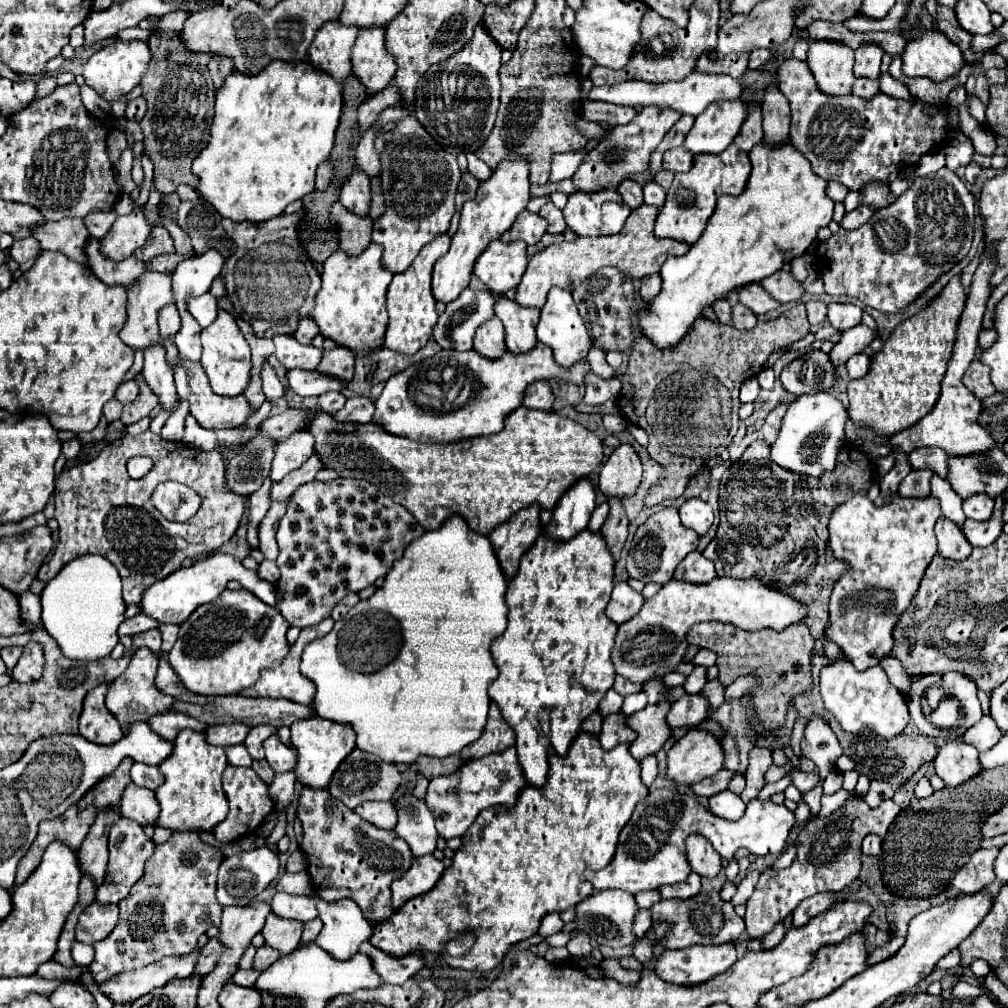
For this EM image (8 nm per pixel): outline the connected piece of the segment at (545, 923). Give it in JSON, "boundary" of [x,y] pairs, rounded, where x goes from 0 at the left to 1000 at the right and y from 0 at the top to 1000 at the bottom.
{"boundary":[[[546,905],[546,909],[540,909],[540,911],[538,911],[538,917],[536,917],[536,921],[534,921],[534,927],[542,931],[542,929],[546,929],[546,927],[556,925],[558,919],[560,919],[560,917],[558,917],[556,909],[550,907],[550,905]]]}

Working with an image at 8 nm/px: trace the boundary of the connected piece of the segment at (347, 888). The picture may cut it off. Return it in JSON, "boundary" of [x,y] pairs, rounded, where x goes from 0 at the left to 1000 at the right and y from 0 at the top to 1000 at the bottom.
{"boundary":[[[300,782],[294,810],[302,823],[298,843],[306,851],[312,885],[325,895],[349,891],[359,901],[363,913],[385,913],[391,907],[387,899],[387,877],[409,857],[409,845],[403,835],[393,825],[373,821],[359,813],[319,782]]]}

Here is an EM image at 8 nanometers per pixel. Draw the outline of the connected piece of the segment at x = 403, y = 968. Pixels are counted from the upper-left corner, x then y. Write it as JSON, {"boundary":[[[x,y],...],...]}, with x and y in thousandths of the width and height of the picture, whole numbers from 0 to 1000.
{"boundary":[[[365,933],[359,936],[357,944],[367,948],[371,962],[385,976],[401,976],[405,970],[409,970],[421,958],[421,950],[415,950],[413,946],[383,948],[383,944],[379,944],[377,940],[371,940]]]}

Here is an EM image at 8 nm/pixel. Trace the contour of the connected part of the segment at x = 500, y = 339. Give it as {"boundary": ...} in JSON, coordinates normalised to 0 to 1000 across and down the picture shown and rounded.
{"boundary":[[[492,313],[490,317],[484,317],[482,321],[478,321],[478,325],[474,325],[470,333],[470,347],[482,355],[494,355],[502,347],[500,325]]]}

